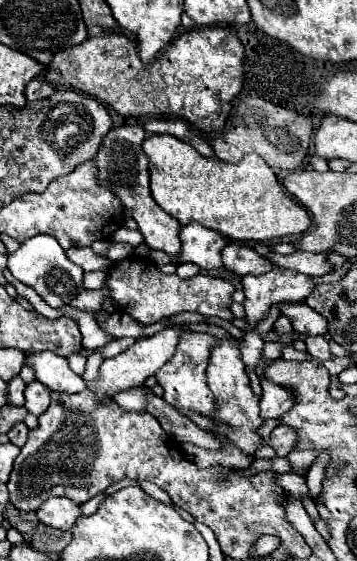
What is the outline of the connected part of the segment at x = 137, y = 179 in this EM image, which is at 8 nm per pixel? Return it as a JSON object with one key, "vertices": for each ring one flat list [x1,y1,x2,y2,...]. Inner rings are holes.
{"vertices":[[122,125,118,129,112,129,102,145,100,151,96,155,98,161,98,175,100,179,106,183,108,189,112,189,118,199,122,201,122,205,126,209,132,209,132,217,136,219,140,233,144,235,146,245,150,245,152,249,164,251,166,255,178,255,180,249,180,221,170,217,150,195,150,183,148,183,148,159,142,151,142,141,146,139,146,131,138,125]]}

